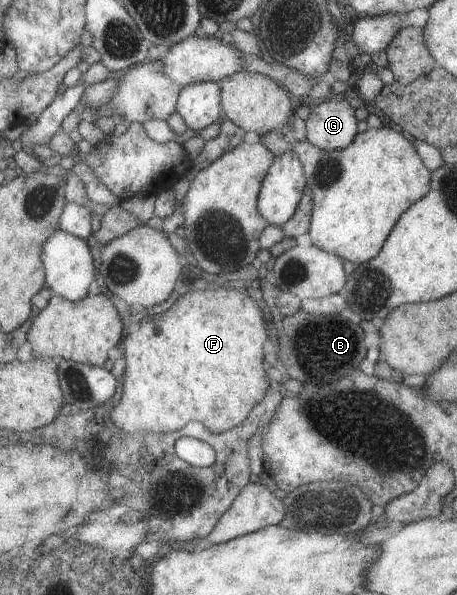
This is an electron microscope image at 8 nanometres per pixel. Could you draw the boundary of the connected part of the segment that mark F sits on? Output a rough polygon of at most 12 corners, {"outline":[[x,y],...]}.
{"outline":[[190,290],[123,339],[130,433],[219,435],[268,395],[261,306]]}

